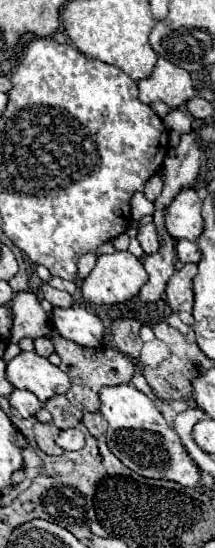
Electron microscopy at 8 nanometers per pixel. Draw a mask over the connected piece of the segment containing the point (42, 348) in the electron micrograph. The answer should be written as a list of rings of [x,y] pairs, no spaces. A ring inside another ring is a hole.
[[[46,337],[36,339],[36,341],[34,341],[34,345],[36,345],[36,353],[38,353],[38,355],[42,355],[42,357],[50,357],[50,355],[54,353],[54,345],[52,345],[52,341],[50,341],[50,339],[46,339]]]

